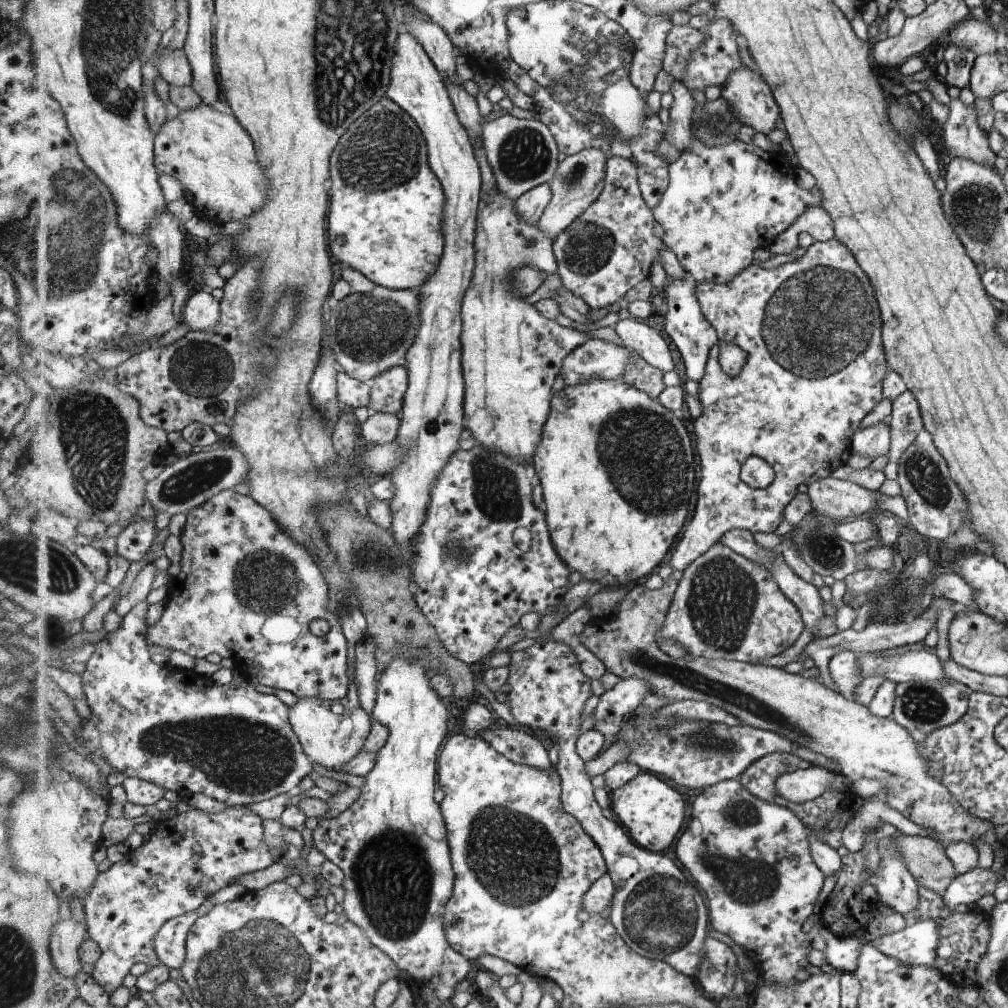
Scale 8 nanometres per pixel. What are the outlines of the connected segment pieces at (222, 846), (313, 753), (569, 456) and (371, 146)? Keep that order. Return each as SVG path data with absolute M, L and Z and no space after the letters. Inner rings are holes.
M229 805L222 812L203 812L191 807L176 817L155 823L154 827L150 840L141 848L129 852L106 872L100 873L96 886L93 886L93 890L83 900L88 936L103 950L101 959L96 963L94 981L109 995L124 986L129 970L138 962L145 963L149 968L161 964L155 942L157 934L160 934L161 928L169 920L196 912L205 900L213 897L219 890L236 884L241 876L265 870L278 860L267 848L263 836L263 818L249 806Z
M323 698L297 699L295 705L289 708L289 722L309 759L328 770L335 771L341 771L343 766L352 762L353 758L364 750L373 726L369 715L363 710L363 718L359 718L357 726L353 724L351 716L341 712L341 701L329 701Z
M595 378L589 382L581 382L576 386L565 385L554 393L552 399L552 412L544 426L543 438L537 456L533 460L536 466L536 475L541 481L544 501L546 505L546 519L549 531L552 532L552 542L561 558L572 569L578 571L583 579L595 580L604 586L619 587L638 584L650 574L656 572L667 552L673 548L675 540L679 538L681 530L685 528L689 516L689 504L693 494L697 492L695 480L699 480L699 472L695 472L695 452L691 436L683 424L681 416L669 410L647 392L631 386L629 382L620 379Z
M385 98L377 106L373 106L373 110L363 114L349 128L349 132L345 134L345 138L341 138L337 150L333 152L331 162L333 162L333 170L331 170L331 174L333 174L333 192L331 192L329 214L329 245L337 261L340 261L342 265L349 265L351 268L355 268L361 274L365 274L376 286L381 285L391 290L420 289L427 282L427 278L431 274L435 274L435 270L439 268L444 254L444 209L445 202L448 202L448 199L445 196L441 180L433 172L429 164L428 143L417 122L397 102Z

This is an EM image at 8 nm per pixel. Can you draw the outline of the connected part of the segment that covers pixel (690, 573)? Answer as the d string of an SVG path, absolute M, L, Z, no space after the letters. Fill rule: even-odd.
M720 542L683 570L677 596L669 608L665 625L661 626L657 634L657 642L660 643L663 638L673 638L687 650L687 657L755 663L783 654L799 640L805 628L799 608L781 591L767 566L748 560ZM750 634L753 635L753 644L745 646Z

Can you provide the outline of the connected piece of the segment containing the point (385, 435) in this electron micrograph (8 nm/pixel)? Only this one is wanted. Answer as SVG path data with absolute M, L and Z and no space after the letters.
M374 413L362 424L362 436L371 444L391 444L399 436L400 421L395 414Z

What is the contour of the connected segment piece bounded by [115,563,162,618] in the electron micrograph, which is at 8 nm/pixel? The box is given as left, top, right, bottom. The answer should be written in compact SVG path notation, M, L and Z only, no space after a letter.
M149 563L144 569L136 576L130 587L127 595L123 596L116 605L116 612L121 617L125 617L139 602L145 602L149 592L154 589L155 580L157 580L157 574L162 572L155 566L155 564Z

